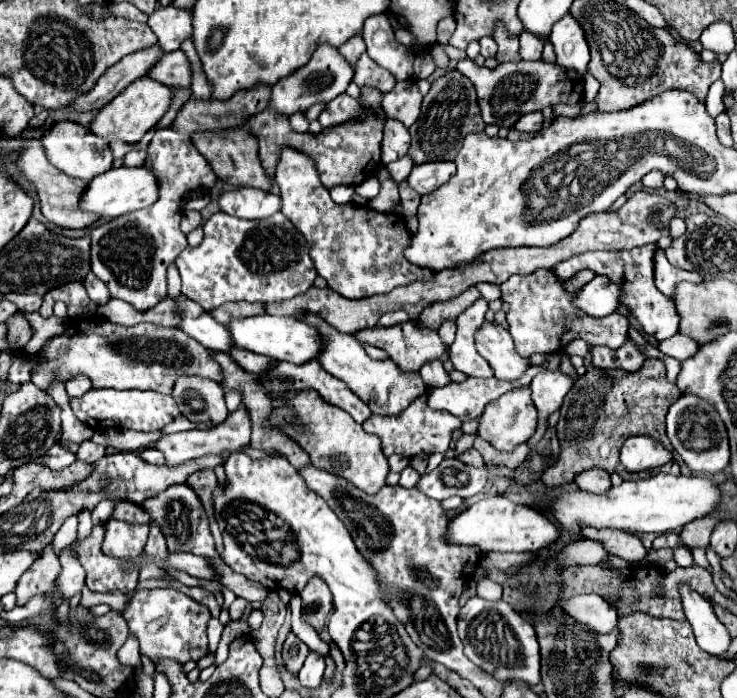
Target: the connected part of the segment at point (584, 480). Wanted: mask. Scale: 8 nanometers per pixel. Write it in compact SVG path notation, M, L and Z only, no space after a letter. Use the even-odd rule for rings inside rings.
M590 468L590 470L584 470L578 476L574 476L574 484L588 492L606 492L606 488L610 488L610 478L608 478L606 470Z

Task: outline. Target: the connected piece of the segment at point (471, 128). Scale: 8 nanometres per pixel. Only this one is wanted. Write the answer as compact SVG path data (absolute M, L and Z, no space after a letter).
M452 70L440 76L432 84L430 92L424 96L422 114L410 128L412 142L408 154L416 160L416 164L430 162L430 160L454 160L458 148L462 146L464 136L482 130L484 130L484 120L480 116L474 84L462 72Z

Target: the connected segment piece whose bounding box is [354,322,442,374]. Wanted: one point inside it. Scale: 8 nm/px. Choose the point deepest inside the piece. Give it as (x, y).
(409, 348)

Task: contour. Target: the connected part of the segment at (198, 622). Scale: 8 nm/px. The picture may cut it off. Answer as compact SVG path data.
M138 590L122 616L130 628L130 636L138 638L140 642L140 654L150 658L154 666L158 666L160 660L176 660L178 664L186 664L190 660L200 660L208 654L206 628L212 614L206 606L180 590Z

